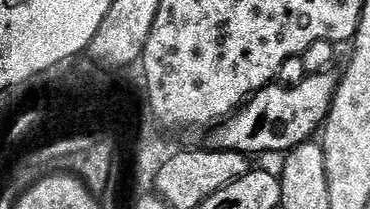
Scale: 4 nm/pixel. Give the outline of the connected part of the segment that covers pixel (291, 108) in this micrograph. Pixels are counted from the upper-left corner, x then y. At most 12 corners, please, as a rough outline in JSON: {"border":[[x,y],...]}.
{"border":[[338,74],[260,89],[212,130],[239,153],[288,154],[325,124]]}

